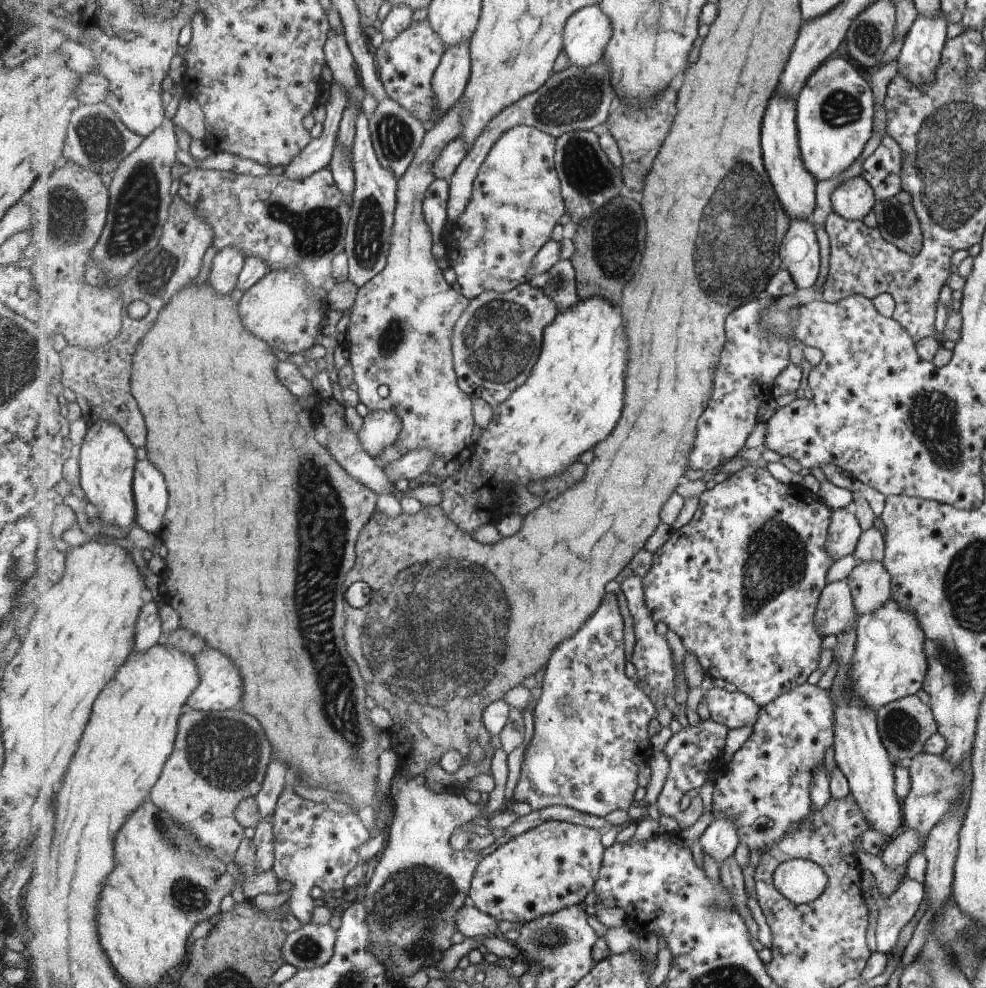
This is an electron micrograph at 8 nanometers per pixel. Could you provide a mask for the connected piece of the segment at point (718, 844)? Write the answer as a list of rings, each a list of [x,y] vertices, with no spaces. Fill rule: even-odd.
[[[717,818],[707,827],[700,842],[708,854],[721,866],[736,854],[741,842],[739,828],[731,818]]]

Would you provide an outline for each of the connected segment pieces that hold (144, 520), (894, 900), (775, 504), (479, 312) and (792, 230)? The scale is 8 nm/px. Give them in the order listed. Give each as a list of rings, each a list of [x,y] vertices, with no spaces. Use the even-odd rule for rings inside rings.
[[[139,460],[135,466],[133,484],[137,504],[137,525],[145,532],[160,535],[169,502],[169,490],[165,476],[147,460]]]
[[[907,876],[900,880],[895,892],[887,898],[878,894],[876,885],[871,888],[871,896],[879,908],[874,932],[877,952],[889,954],[897,942],[899,930],[911,920],[919,908],[923,893],[923,883]]]
[[[743,467],[699,496],[699,505],[692,518],[701,522],[703,528],[699,532],[689,532],[683,536],[683,530],[670,529],[666,543],[654,552],[653,566],[643,579],[651,618],[655,620],[655,624],[665,622],[667,627],[681,638],[686,650],[697,657],[706,674],[713,679],[722,678],[732,682],[739,692],[750,696],[761,708],[765,708],[783,694],[791,692],[793,688],[803,686],[807,678],[819,668],[823,633],[819,630],[818,624],[815,624],[815,614],[823,590],[828,585],[827,572],[833,566],[833,558],[827,548],[827,540],[831,540],[832,516],[833,509],[829,508],[829,504],[825,504],[819,496],[809,493],[796,484],[783,484],[783,480],[776,480],[766,468]]]
[[[520,284],[506,293],[483,292],[469,304],[462,319],[455,326],[454,362],[459,386],[469,396],[485,399],[492,407],[503,404],[511,398],[522,384],[530,378],[531,371],[538,363],[544,342],[545,328],[555,322],[558,306],[541,285]]]
[[[809,218],[792,220],[780,250],[783,268],[791,272],[799,289],[820,284],[817,278],[821,270],[821,254],[812,223]]]

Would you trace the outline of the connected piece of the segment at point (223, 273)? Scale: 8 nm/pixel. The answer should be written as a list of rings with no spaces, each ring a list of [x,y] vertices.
[[[235,246],[223,248],[214,256],[208,280],[219,296],[229,296],[235,290],[245,257],[246,253]]]

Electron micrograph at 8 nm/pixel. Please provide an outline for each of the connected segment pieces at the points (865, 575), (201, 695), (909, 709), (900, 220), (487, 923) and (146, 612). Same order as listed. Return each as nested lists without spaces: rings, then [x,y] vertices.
[[[858,562],[847,576],[859,616],[871,614],[889,599],[890,578],[883,562]]]
[[[205,650],[195,655],[202,683],[191,695],[187,707],[205,712],[233,708],[243,698],[243,678],[239,668],[219,650]]]
[[[915,694],[893,700],[893,702],[878,709],[877,712],[878,724],[886,750],[890,753],[892,760],[900,761],[903,764],[921,753],[926,740],[937,732],[937,722],[934,720],[933,710],[930,706],[923,704]]]
[[[891,196],[883,202],[876,202],[874,214],[883,240],[909,256],[919,254],[922,236],[911,203],[897,202],[897,198]]]
[[[468,901],[462,907],[462,910],[458,912],[455,924],[457,924],[457,930],[467,939],[486,939],[489,936],[499,934],[497,930],[499,922],[497,921],[496,918],[480,911]]]
[[[148,599],[139,615],[138,630],[135,631],[134,652],[147,652],[155,644],[163,641],[163,626],[159,618],[159,605]]]

